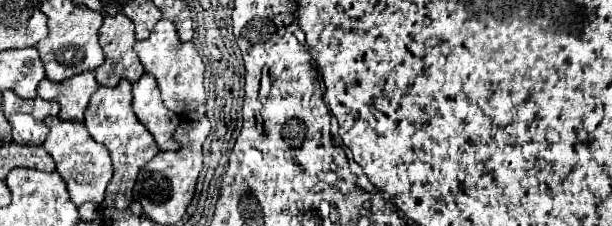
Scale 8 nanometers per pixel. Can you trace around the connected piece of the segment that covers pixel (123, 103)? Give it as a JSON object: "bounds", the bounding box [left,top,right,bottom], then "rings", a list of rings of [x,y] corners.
{"bounds":[84,80,160,210],"rings":[[[120,80],[118,86],[106,88],[100,86],[96,94],[92,94],[84,124],[90,132],[90,136],[104,144],[110,150],[114,176],[106,190],[106,200],[102,206],[112,206],[118,210],[126,210],[126,206],[132,202],[132,186],[136,182],[136,176],[144,164],[148,164],[160,150],[152,138],[152,134],[138,122],[136,114],[132,112],[132,84],[128,80]]]}

